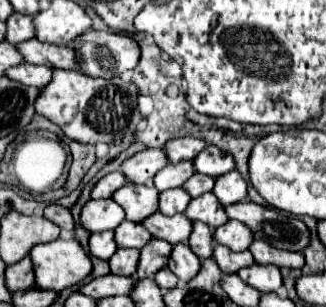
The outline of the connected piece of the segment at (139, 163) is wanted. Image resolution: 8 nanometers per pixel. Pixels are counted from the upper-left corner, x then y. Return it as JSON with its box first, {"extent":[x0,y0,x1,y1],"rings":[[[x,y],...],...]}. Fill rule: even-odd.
{"extent":[121,149,169,183],"rings":[[[145,149],[131,159],[127,159],[121,171],[127,175],[131,183],[151,183],[157,171],[161,171],[169,163],[163,149]]]}

